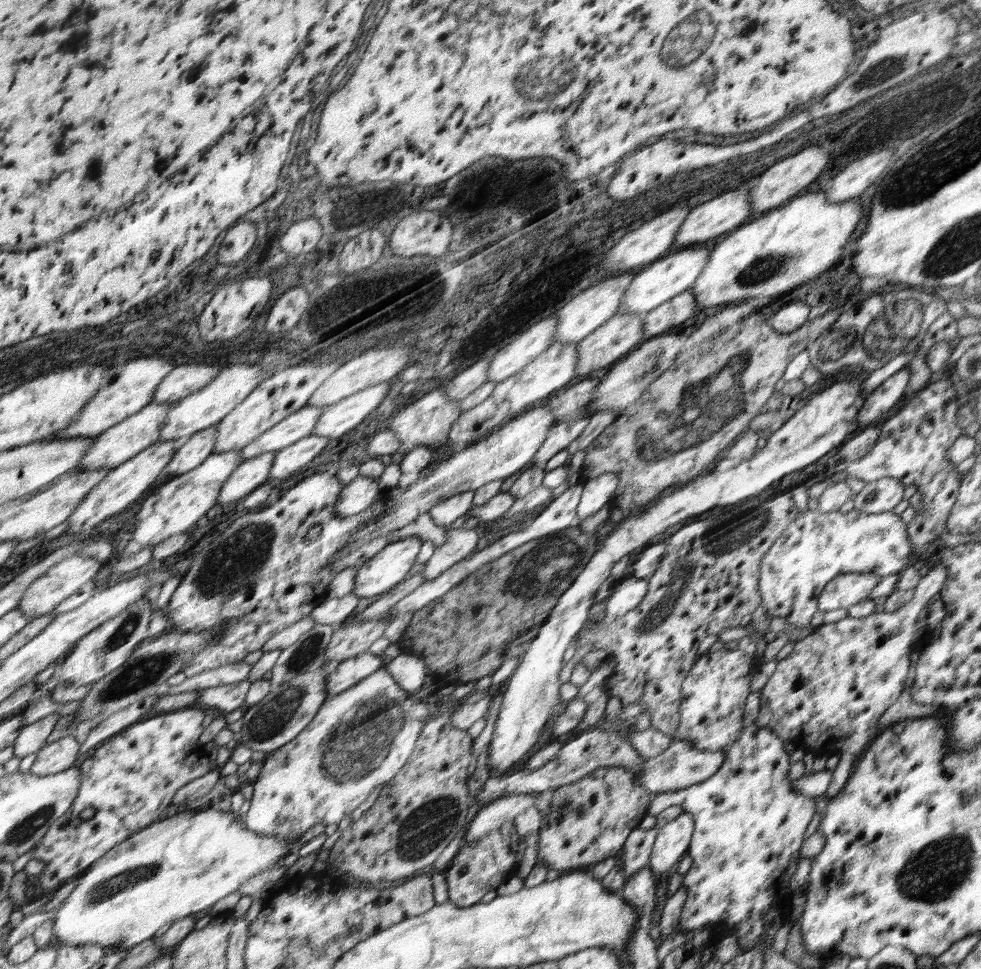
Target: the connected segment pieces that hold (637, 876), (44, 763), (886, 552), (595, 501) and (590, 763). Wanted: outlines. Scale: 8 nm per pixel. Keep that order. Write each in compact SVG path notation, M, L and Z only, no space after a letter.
M649 865L635 872L620 889L628 904L631 904L645 924L651 918L655 907L655 876Z
M75 734L44 747L37 756L31 772L40 776L51 776L70 768L80 758L82 745Z
M808 509L797 515L784 536L773 543L760 563L761 606L771 617L783 618L796 630L808 628L810 620L818 613L820 592L838 575L874 573L887 577L888 574L899 574L906 566L910 552L906 524L894 511L870 514L852 509L844 514L839 510L820 513Z
M606 472L598 478L581 484L582 492L577 504L577 515L571 522L571 526L579 526L579 523L587 516L598 512L614 496L619 480L620 476L617 472Z
M591 728L586 733L569 740L564 748L541 768L530 771L523 769L508 777L490 776L477 795L477 800L479 804L485 805L510 795L520 796L550 791L550 789L574 783L599 767L623 767L627 771L636 772L642 769L642 763L644 759L638 756L638 752L622 736L619 736L618 732L612 732L612 730L605 732L602 728Z

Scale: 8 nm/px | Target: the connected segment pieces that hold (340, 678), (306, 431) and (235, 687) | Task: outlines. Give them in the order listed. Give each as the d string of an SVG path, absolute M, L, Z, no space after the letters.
M369 650L348 660L343 660L325 680L328 698L334 698L343 690L349 689L363 678L380 670L385 666L387 660L385 656L372 654Z
M304 406L300 410L280 420L276 426L266 430L241 448L242 460L250 460L265 452L277 452L294 444L314 432L314 426L322 414L322 409L329 406Z
M246 679L238 684L226 684L196 691L202 693L199 702L221 709L227 714L238 708L245 709L245 698L251 683L251 680Z

